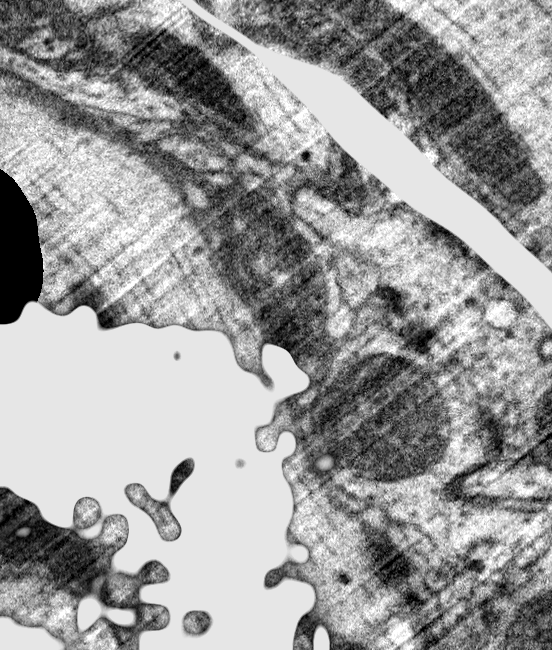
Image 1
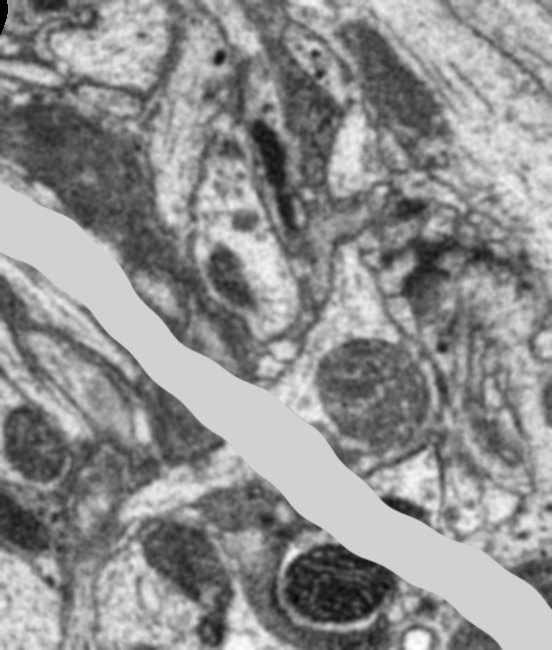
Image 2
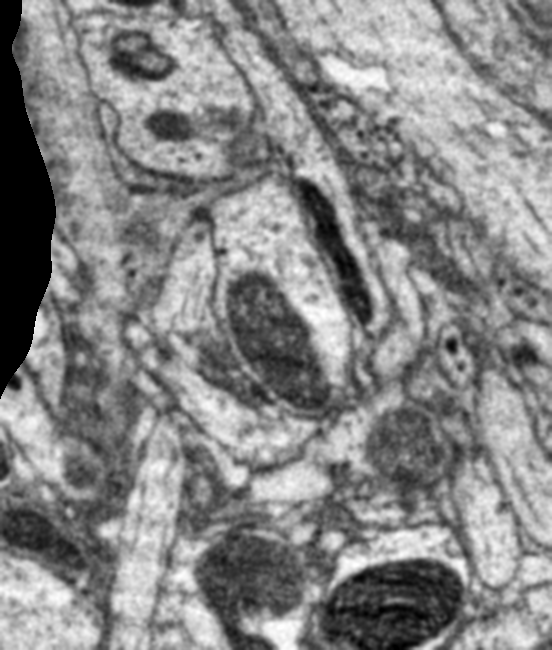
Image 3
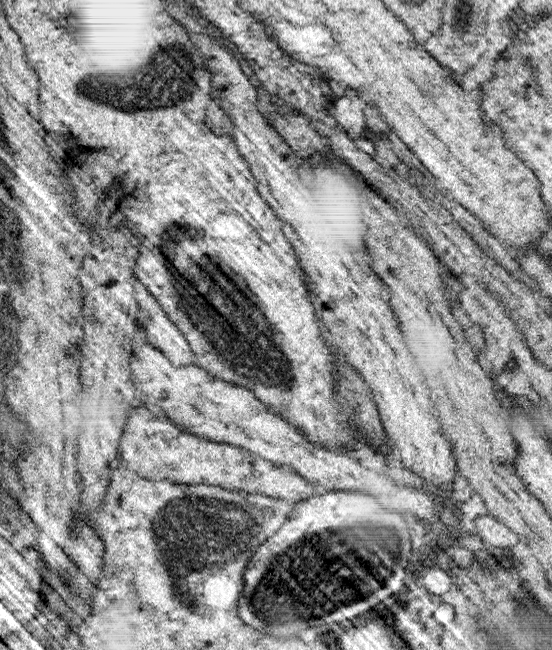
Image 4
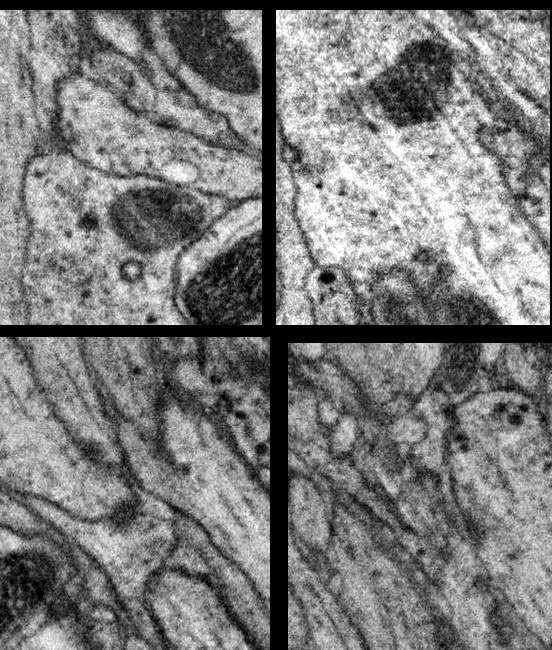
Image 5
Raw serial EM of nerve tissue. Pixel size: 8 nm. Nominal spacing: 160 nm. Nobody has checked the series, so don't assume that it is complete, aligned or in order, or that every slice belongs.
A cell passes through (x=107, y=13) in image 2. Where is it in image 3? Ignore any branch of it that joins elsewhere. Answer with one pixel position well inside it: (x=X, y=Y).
(x=181, y=123)

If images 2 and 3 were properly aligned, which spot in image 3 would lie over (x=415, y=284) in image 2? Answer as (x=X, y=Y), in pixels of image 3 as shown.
(x=458, y=341)

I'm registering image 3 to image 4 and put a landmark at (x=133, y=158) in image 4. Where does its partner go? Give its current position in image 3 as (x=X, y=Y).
(x=189, y=195)

